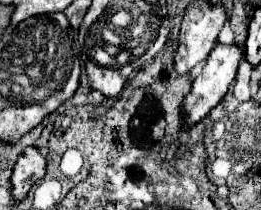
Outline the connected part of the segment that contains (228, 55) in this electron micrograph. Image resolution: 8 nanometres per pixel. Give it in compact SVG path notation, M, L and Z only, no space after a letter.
M217 44L217 48L211 50L203 72L193 80L193 88L183 102L185 122L189 126L203 120L211 112L211 108L223 100L231 82L237 76L241 60L241 44Z

